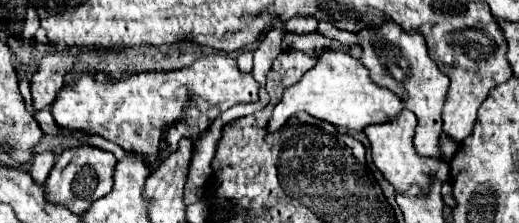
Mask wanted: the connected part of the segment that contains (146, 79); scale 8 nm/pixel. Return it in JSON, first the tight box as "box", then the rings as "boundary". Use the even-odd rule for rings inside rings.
{"box":[52,54,260,170],"boundary":[[[210,54],[202,56],[192,66],[170,72],[152,70],[124,78],[110,78],[104,70],[96,70],[94,74],[82,72],[56,94],[52,116],[60,128],[96,134],[118,144],[122,150],[144,154],[146,166],[154,170],[160,160],[160,138],[166,136],[168,150],[174,150],[182,136],[182,128],[176,128],[176,124],[182,122],[176,122],[176,116],[182,116],[188,100],[190,106],[198,110],[202,110],[202,104],[208,104],[224,112],[236,104],[256,102],[258,90],[260,84],[252,74],[242,74],[232,56]]]}

